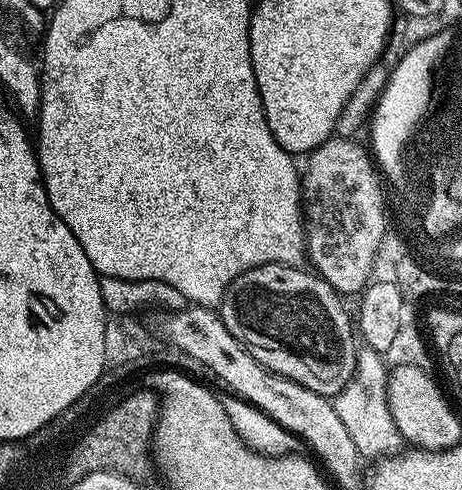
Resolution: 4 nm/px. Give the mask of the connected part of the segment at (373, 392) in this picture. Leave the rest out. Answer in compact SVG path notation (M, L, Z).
M366 347L358 350L355 359L355 376L341 392L333 398L333 404L341 423L349 431L353 443L357 443L360 454L379 453L375 455L395 455L404 448L403 436L393 423L393 415L387 402L387 379L389 365L384 354Z

